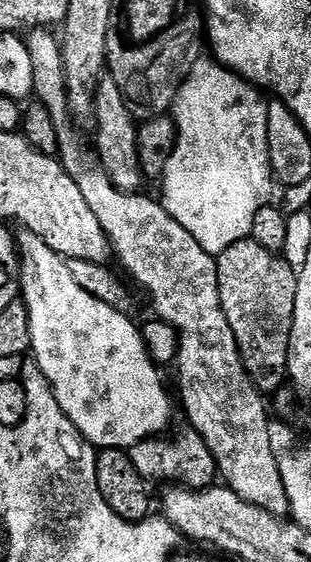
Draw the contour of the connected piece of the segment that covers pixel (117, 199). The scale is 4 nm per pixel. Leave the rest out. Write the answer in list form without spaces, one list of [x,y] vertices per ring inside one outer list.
[[[47,28],[30,31],[25,41],[29,48],[29,57],[33,60],[33,80],[35,81],[34,97],[45,108],[49,108],[49,116],[53,116],[53,124],[57,124],[59,137],[59,161],[65,172],[81,188],[81,196],[85,196],[85,204],[89,204],[93,216],[97,216],[97,224],[111,241],[114,257],[119,257],[121,265],[131,276],[130,281],[140,286],[151,297],[155,305],[158,321],[168,322],[179,333],[179,394],[183,397],[183,410],[187,413],[190,429],[195,430],[205,440],[209,452],[213,452],[215,469],[225,486],[241,498],[265,512],[280,516],[291,513],[289,496],[285,492],[285,484],[281,482],[281,468],[277,468],[277,456],[273,456],[273,444],[269,444],[269,428],[272,419],[267,418],[267,406],[264,395],[253,384],[243,367],[243,358],[239,355],[237,340],[233,336],[233,328],[229,328],[229,320],[225,320],[225,312],[221,308],[221,296],[217,288],[216,255],[205,252],[173,216],[163,207],[162,201],[146,198],[146,193],[127,194],[113,184],[109,178],[103,161],[90,145],[83,143],[79,135],[80,127],[76,125],[69,108],[67,95],[67,77],[63,63],[63,48],[58,37],[54,38]]]

